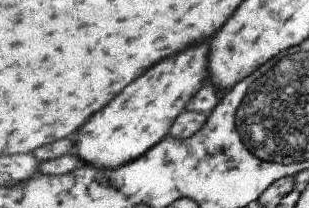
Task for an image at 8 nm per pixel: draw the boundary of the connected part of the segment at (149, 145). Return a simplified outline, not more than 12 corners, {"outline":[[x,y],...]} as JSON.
{"outline":[[202,42],[134,80],[74,140],[116,170],[170,135],[209,82]]}

